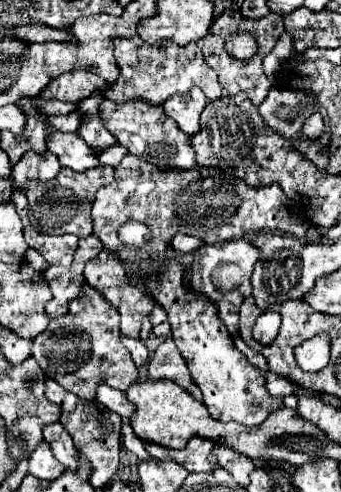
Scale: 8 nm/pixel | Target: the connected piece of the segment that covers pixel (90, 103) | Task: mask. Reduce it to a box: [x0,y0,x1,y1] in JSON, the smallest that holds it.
[78,91,118,149]

